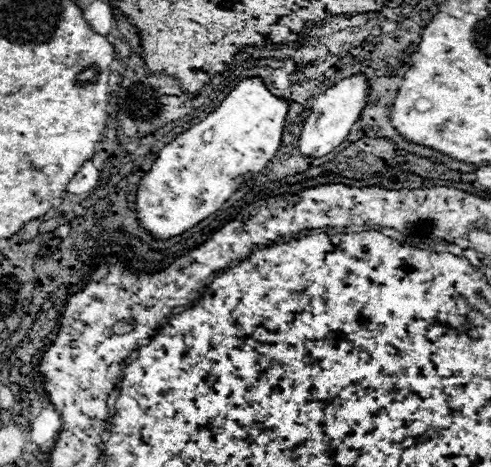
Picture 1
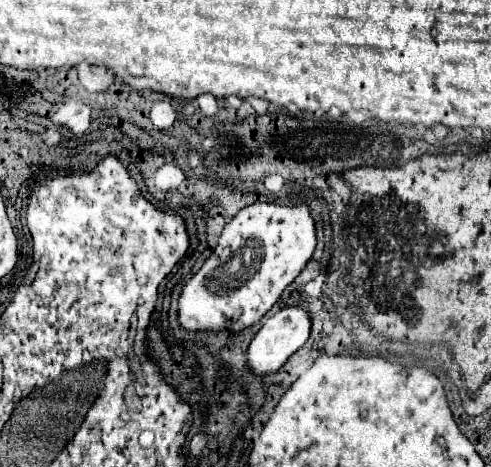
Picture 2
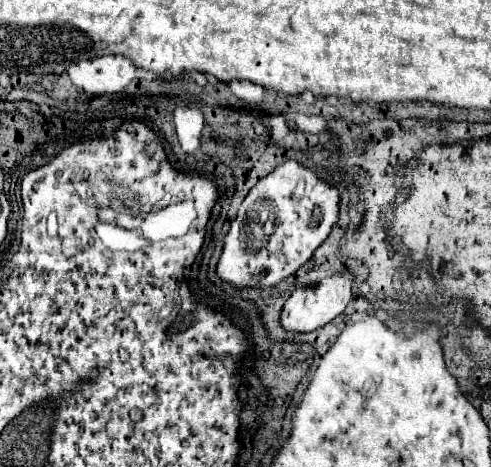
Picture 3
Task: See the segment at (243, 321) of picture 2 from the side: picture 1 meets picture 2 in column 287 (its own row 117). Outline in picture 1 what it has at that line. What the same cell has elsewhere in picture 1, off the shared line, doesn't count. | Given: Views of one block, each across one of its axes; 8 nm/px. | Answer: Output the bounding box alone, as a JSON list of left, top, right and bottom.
[136,76,288,238]

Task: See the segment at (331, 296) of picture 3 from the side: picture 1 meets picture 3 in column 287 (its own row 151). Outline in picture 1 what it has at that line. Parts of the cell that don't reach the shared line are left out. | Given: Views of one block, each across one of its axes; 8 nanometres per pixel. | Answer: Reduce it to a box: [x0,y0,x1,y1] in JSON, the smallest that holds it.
[300,74,370,156]

